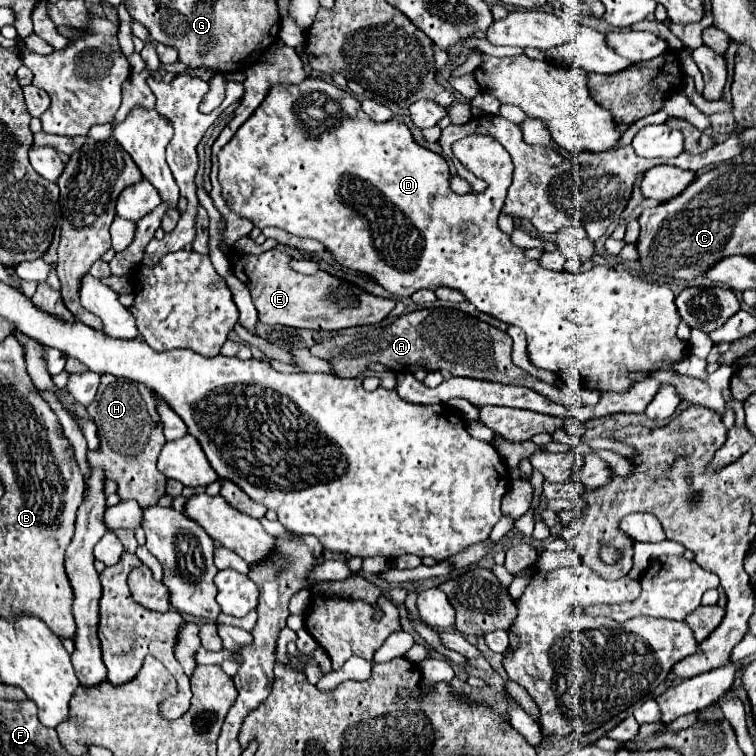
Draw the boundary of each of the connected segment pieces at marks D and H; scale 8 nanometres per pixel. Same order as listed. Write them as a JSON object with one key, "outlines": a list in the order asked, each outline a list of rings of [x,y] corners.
{"outlines":[[[[310,77],[310,79],[304,79],[300,85],[276,85],[276,89],[272,89],[272,93],[268,93],[268,97],[260,105],[260,109],[256,109],[256,113],[236,131],[236,135],[230,139],[230,143],[226,143],[222,147],[222,151],[218,153],[218,163],[220,163],[218,179],[224,189],[224,197],[228,197],[230,205],[232,205],[232,211],[250,219],[258,229],[274,225],[274,227],[286,229],[292,235],[316,239],[332,253],[332,257],[338,265],[374,277],[394,297],[410,297],[418,289],[432,289],[432,291],[438,287],[458,289],[480,313],[488,313],[488,315],[504,321],[506,325],[518,325],[526,333],[528,355],[536,367],[552,371],[556,375],[574,371],[582,379],[582,385],[588,389],[596,389],[596,391],[620,389],[620,391],[624,391],[634,381],[654,375],[656,371],[664,371],[664,369],[670,371],[670,367],[666,365],[668,361],[680,361],[682,357],[688,355],[688,345],[676,337],[676,327],[680,323],[680,317],[676,313],[674,293],[666,285],[658,285],[658,283],[646,281],[630,271],[618,271],[618,269],[610,269],[610,267],[592,267],[590,271],[580,273],[580,275],[574,275],[568,271],[550,271],[550,269],[540,267],[540,263],[536,259],[528,259],[524,255],[524,249],[516,247],[510,241],[510,235],[500,231],[500,227],[498,227],[498,215],[504,207],[506,191],[512,181],[512,161],[508,157],[508,151],[496,139],[486,137],[486,135],[468,135],[468,137],[456,141],[452,151],[454,151],[456,159],[462,165],[466,165],[466,169],[470,169],[472,173],[476,173],[478,177],[482,177],[488,183],[486,191],[472,193],[472,195],[456,195],[450,189],[450,171],[448,171],[446,159],[436,155],[430,149],[420,147],[414,141],[410,129],[404,125],[404,121],[390,119],[390,121],[376,123],[362,111],[360,101],[356,101],[348,91],[344,91],[336,85],[330,85],[322,79]]],[[[102,373],[102,383],[92,405],[88,405],[88,415],[98,427],[100,447],[98,451],[88,451],[88,463],[104,471],[106,479],[116,481],[122,501],[134,499],[140,507],[156,505],[162,495],[166,495],[168,477],[156,469],[156,457],[166,443],[160,417],[154,405],[154,393],[136,381],[120,379]]]]}

